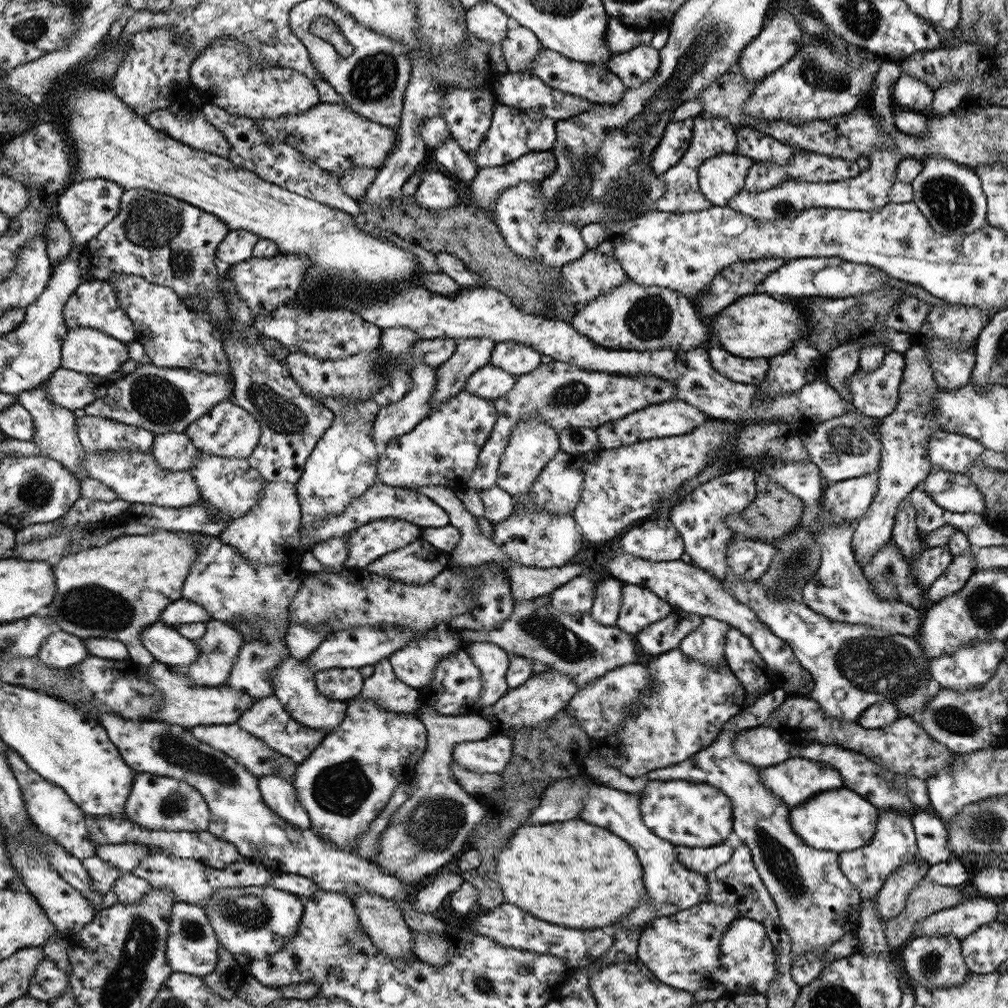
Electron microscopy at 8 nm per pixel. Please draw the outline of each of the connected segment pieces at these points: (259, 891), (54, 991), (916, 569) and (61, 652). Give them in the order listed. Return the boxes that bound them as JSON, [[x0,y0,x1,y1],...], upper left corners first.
[[203,886,304,965],[28,958,69,1001],[909,545,953,587],[37,630,91,669]]

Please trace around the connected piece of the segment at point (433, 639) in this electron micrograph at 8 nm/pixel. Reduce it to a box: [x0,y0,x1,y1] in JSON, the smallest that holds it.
[388,627,468,690]

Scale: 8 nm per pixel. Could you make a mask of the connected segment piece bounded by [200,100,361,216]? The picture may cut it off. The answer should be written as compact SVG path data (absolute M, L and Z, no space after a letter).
M207 100L200 109L207 121L222 131L227 141L231 143L229 159L235 165L251 170L269 183L276 183L278 186L295 191L296 194L304 195L306 198L316 199L316 202L324 203L326 206L346 211L353 216L361 212L357 200L348 196L340 188L339 178L336 175L322 170L315 162L312 162L293 146L288 146L277 140L267 142L254 119L226 112L223 108Z

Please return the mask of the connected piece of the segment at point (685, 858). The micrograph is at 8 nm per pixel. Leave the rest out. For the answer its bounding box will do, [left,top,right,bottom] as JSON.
[675,840,735,876]

